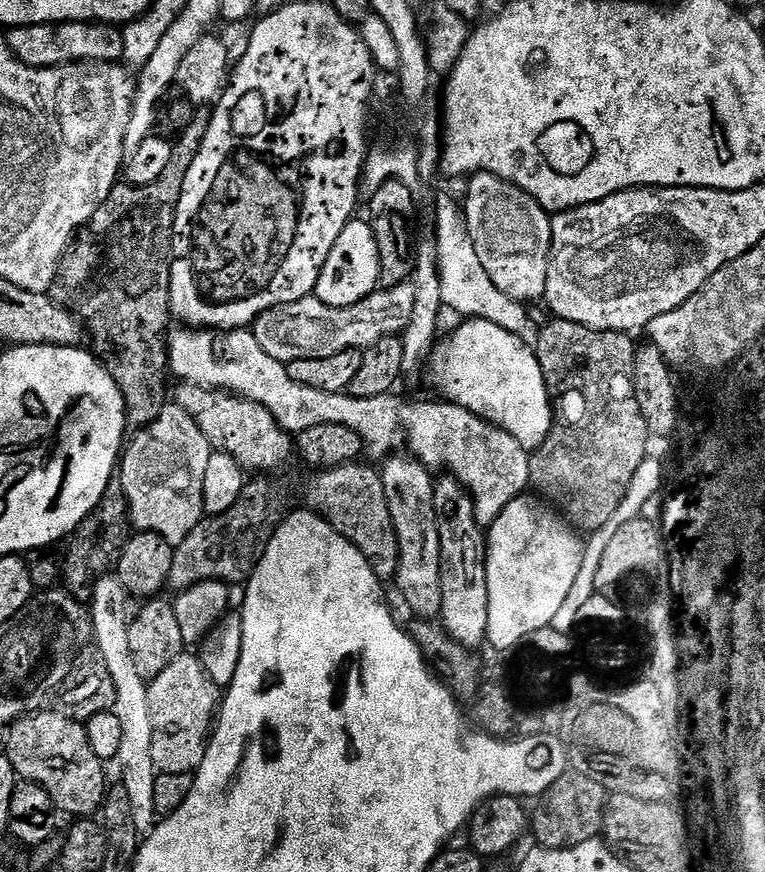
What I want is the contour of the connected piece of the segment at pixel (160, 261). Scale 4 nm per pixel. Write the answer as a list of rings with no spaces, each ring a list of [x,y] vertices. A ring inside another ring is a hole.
[[[200,106],[195,109],[190,126],[186,126],[184,135],[175,137],[174,143],[172,144],[170,162],[166,166],[166,170],[162,170],[162,174],[158,174],[158,178],[154,178],[154,182],[150,182],[149,184],[117,183],[111,194],[106,198],[106,202],[102,202],[102,206],[98,206],[98,210],[88,220],[87,224],[76,233],[72,243],[69,244],[67,250],[64,251],[64,257],[60,259],[60,265],[58,266],[56,277],[50,289],[52,299],[59,302],[64,308],[68,308],[76,316],[79,316],[80,322],[84,325],[90,340],[92,336],[92,345],[90,345],[91,351],[95,353],[100,363],[104,365],[105,370],[110,374],[110,378],[114,378],[114,382],[118,386],[118,390],[124,399],[124,414],[127,427],[132,430],[149,428],[158,418],[158,414],[162,414],[162,410],[170,400],[170,388],[168,392],[170,369],[168,367],[168,341],[166,337],[170,331],[168,316],[171,317],[173,315],[170,278],[172,277],[172,239],[174,238],[176,207],[182,198],[182,186],[184,185],[186,174],[190,174],[190,165],[194,163],[194,158],[198,158],[198,150],[206,138],[206,130],[211,120],[211,107]]]

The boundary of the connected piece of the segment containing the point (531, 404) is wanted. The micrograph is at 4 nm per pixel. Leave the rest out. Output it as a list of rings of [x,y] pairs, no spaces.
[[[465,319],[462,324],[458,325],[452,332],[452,337],[443,344],[437,343],[426,361],[426,373],[428,372],[428,380],[436,387],[437,397],[443,398],[447,403],[457,404],[466,410],[473,412],[475,416],[480,416],[483,420],[491,421],[496,427],[500,428],[506,434],[510,434],[515,440],[529,450],[535,450],[547,440],[552,432],[552,421],[554,419],[554,409],[552,407],[552,397],[548,394],[546,386],[546,378],[542,374],[542,366],[538,362],[533,345],[527,339],[508,333],[500,326],[496,326],[494,322],[477,319]]]

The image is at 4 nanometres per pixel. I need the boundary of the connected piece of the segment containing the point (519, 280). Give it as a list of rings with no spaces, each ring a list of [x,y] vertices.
[[[481,172],[469,179],[468,197],[462,200],[465,224],[468,227],[474,251],[482,262],[490,281],[510,299],[519,302],[544,300],[548,263],[552,257],[552,216],[530,194],[526,194],[517,184],[506,182],[489,172]]]

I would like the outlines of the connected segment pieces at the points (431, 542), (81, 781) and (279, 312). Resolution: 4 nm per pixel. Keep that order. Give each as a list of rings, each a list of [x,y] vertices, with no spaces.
[[[392,454],[379,469],[382,486],[386,490],[386,502],[400,551],[398,570],[394,584],[400,587],[404,600],[420,618],[436,618],[443,613],[442,546],[438,538],[438,522],[434,514],[433,473],[415,456]]]
[[[41,710],[24,716],[7,729],[8,749],[6,755],[8,761],[14,766],[17,777],[21,781],[30,784],[41,784],[54,798],[54,802],[60,808],[61,813],[72,815],[72,818],[92,818],[104,807],[106,795],[106,783],[104,784],[105,761],[94,754],[94,746],[88,737],[88,729],[81,721],[73,720],[71,716],[60,712],[48,712]]]
[[[407,283],[380,288],[362,298],[362,302],[354,302],[354,306],[345,308],[326,306],[326,302],[313,294],[298,302],[279,304],[266,310],[256,319],[252,331],[258,346],[262,346],[270,358],[278,358],[283,364],[302,358],[330,358],[347,348],[363,350],[387,336],[400,336],[410,322],[415,297],[415,291],[410,290]]]

